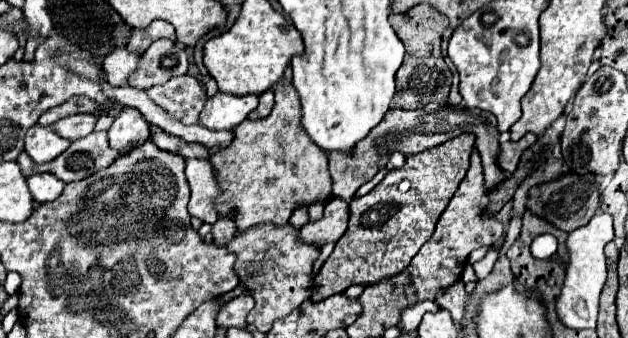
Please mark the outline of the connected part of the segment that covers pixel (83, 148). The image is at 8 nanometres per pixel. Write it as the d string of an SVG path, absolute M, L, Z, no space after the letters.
M93 132L85 138L79 138L71 142L71 146L61 154L61 158L55 158L49 164L35 164L25 152L19 154L17 164L21 166L21 172L25 176L37 174L37 172L51 172L63 182L83 180L109 164L117 160L119 152L109 146L107 132Z

